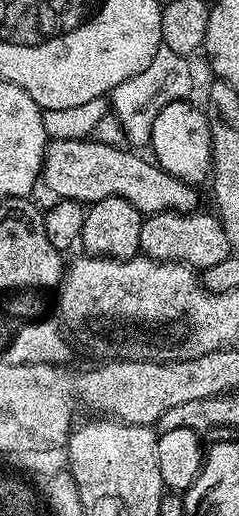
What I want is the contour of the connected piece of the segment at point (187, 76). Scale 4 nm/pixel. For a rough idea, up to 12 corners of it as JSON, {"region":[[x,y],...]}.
{"region":[[161,46],[111,93],[125,143],[145,149],[155,117],[190,98],[190,60]]}

